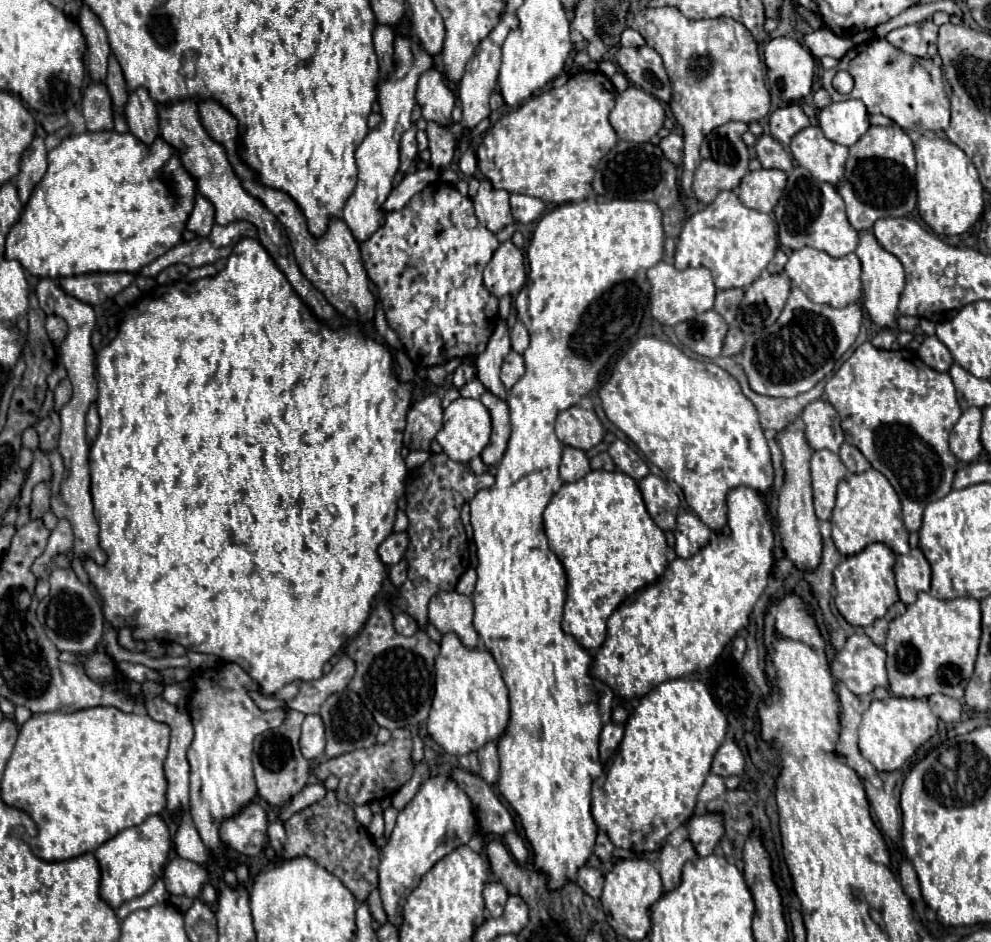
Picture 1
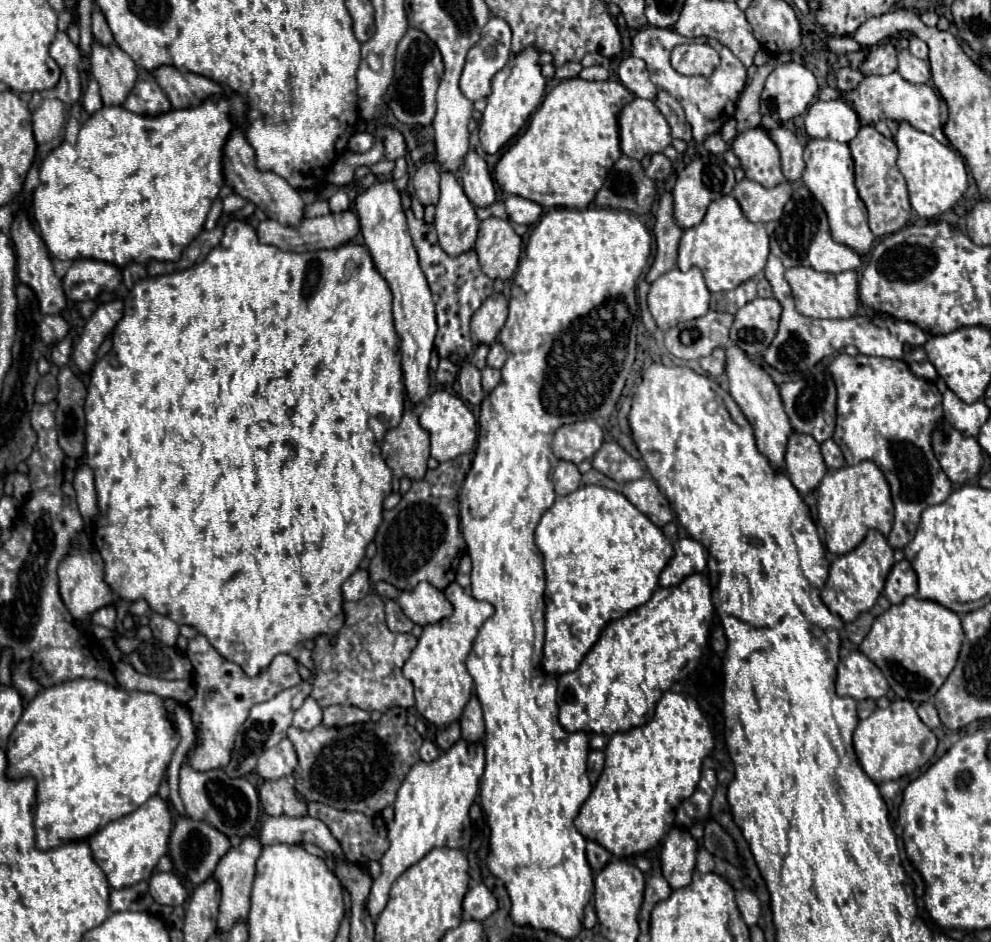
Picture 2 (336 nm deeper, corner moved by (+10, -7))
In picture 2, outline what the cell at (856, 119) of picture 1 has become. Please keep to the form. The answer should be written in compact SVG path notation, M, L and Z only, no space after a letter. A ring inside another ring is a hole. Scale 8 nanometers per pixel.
M837 99L837 101L815 101L805 115L805 131L811 139L835 139L849 143L861 129L855 109Z

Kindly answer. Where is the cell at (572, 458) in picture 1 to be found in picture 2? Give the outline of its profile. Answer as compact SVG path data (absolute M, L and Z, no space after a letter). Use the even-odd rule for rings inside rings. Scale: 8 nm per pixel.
M559 461L557 469L553 471L553 485L557 495L569 495L581 485L581 473L575 463Z

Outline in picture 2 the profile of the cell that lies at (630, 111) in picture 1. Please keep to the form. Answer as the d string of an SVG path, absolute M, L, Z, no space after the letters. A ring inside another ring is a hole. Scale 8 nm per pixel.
M633 99L623 107L619 113L619 129L623 153L639 161L671 145L671 129L657 105L649 99Z

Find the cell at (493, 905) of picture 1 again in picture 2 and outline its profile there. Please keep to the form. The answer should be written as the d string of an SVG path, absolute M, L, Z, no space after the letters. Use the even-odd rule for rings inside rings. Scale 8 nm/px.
M475 885L467 891L465 899L463 899L463 917L465 919L475 919L475 921L483 921L487 919L493 911L497 909L497 901L493 897L493 893L483 885Z

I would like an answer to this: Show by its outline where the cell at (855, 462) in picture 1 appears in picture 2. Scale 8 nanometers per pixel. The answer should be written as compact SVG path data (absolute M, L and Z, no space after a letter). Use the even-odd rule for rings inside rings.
M833 439L821 443L821 453L823 453L823 459L825 459L825 463L827 463L829 469L839 469L841 465L845 465L843 453L841 453L841 449L835 445Z

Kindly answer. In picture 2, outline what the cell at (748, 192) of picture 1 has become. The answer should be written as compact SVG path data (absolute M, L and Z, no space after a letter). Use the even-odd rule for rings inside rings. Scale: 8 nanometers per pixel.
M743 179L733 189L733 195L737 197L745 217L749 217L749 221L753 223L769 223L779 219L785 203L791 199L791 193L791 183L781 183L767 189L749 179Z

